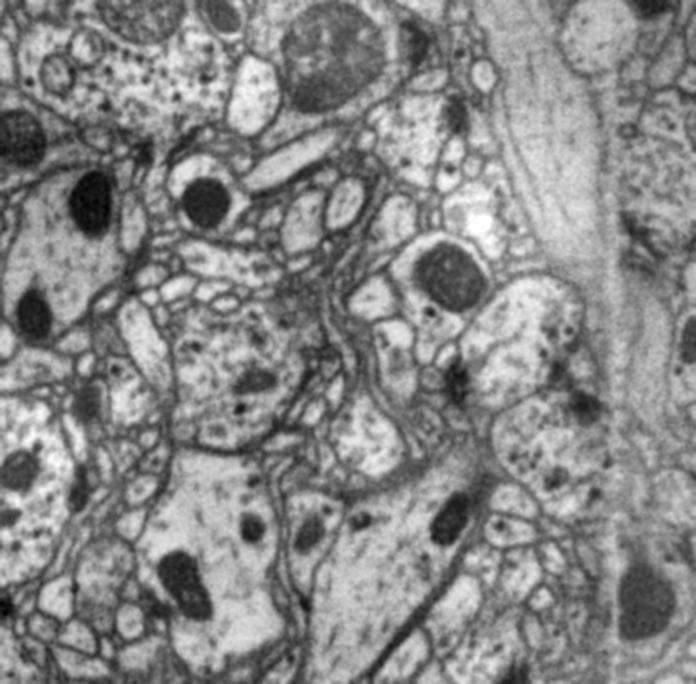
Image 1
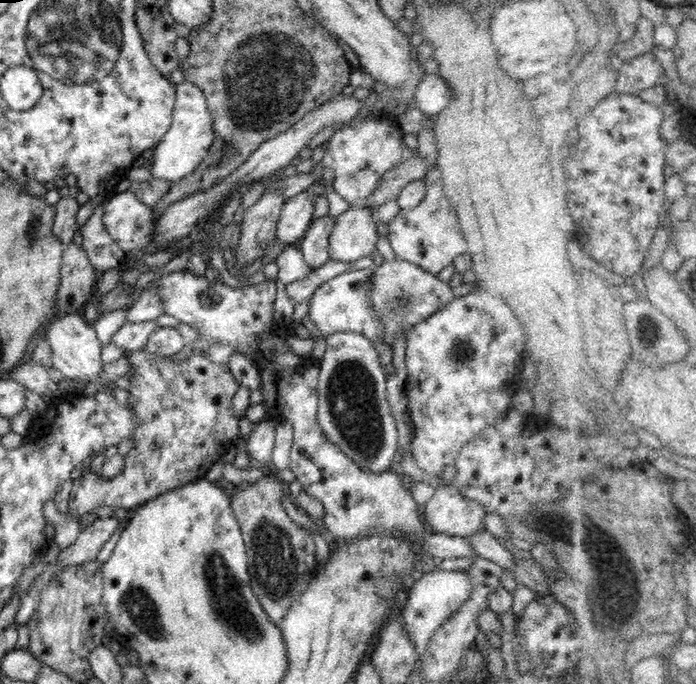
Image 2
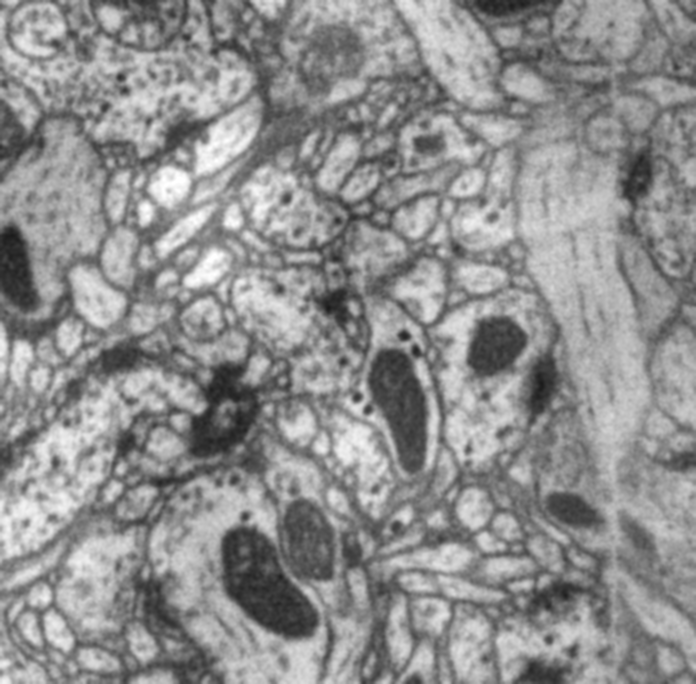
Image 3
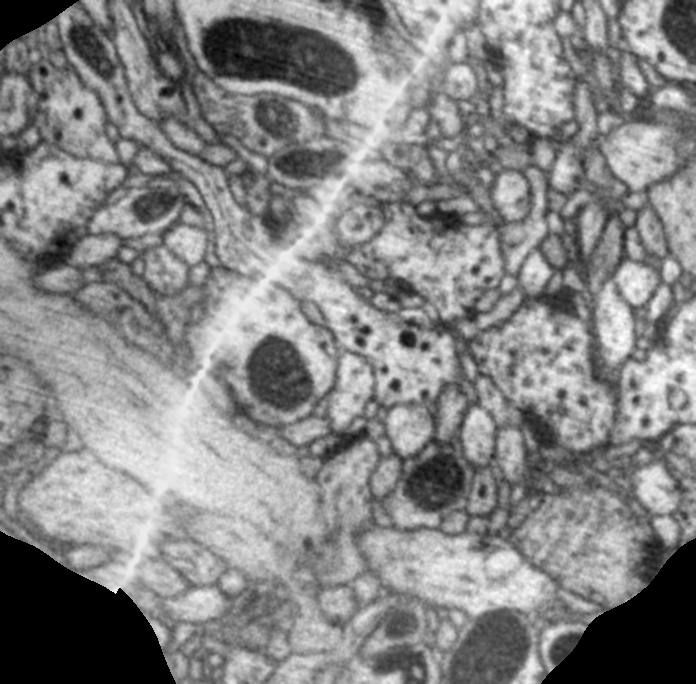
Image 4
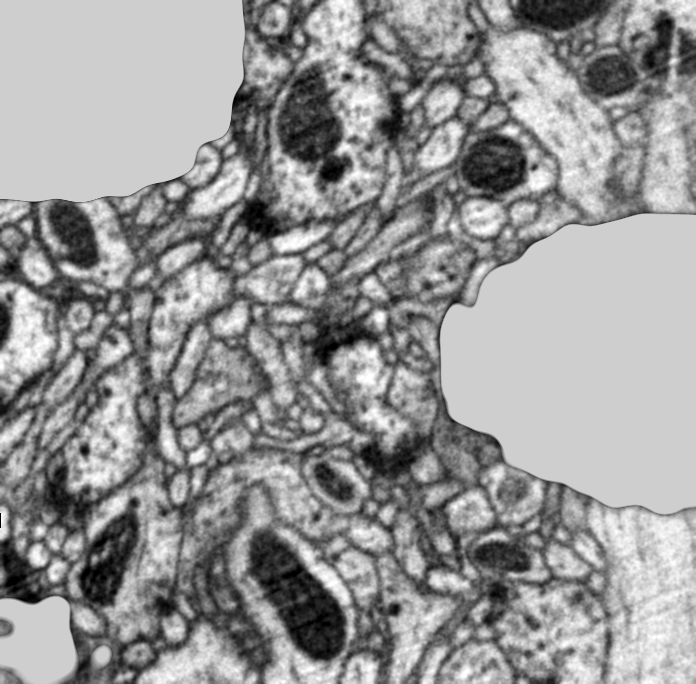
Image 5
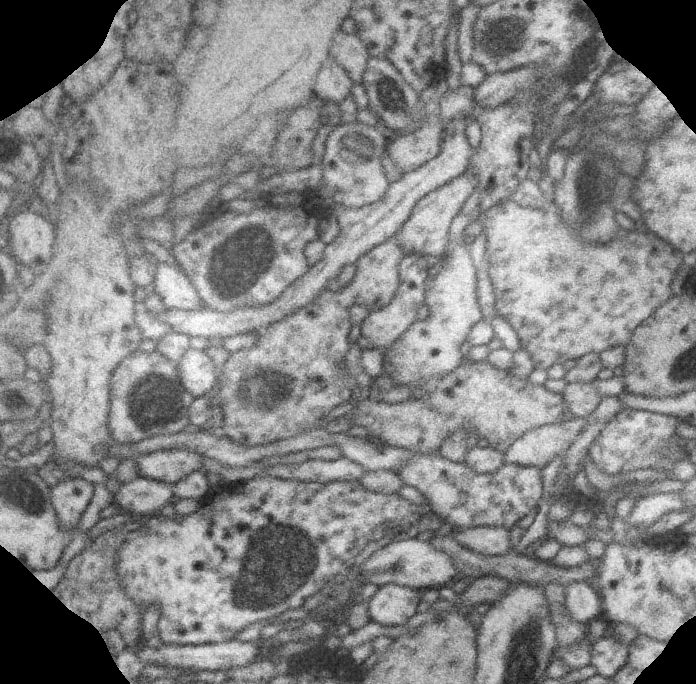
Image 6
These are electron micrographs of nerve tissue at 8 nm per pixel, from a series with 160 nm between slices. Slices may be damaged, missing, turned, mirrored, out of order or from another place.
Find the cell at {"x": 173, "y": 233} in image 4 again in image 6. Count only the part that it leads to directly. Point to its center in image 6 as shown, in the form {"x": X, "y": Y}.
{"x": 407, "y": 151}

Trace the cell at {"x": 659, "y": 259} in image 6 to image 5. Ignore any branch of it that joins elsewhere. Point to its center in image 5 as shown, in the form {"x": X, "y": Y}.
{"x": 218, "y": 511}

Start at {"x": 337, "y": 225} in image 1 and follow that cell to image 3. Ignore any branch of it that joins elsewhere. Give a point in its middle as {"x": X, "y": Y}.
{"x": 362, "y": 184}

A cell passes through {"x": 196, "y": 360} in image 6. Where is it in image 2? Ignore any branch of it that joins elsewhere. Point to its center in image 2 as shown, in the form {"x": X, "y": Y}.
{"x": 354, "y": 237}

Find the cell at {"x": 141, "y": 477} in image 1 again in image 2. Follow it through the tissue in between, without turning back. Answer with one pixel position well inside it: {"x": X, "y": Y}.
{"x": 92, "y": 538}

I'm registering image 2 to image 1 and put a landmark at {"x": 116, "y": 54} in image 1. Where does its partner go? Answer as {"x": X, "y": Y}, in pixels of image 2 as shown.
{"x": 53, "y": 91}

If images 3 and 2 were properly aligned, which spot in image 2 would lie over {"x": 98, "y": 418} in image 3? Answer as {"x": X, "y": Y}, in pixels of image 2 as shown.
{"x": 56, "y": 455}

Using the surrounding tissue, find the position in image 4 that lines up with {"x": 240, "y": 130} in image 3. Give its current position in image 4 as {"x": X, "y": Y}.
{"x": 606, "y": 379}

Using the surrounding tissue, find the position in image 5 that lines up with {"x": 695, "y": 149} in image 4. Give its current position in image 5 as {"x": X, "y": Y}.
{"x": 73, "y": 227}

